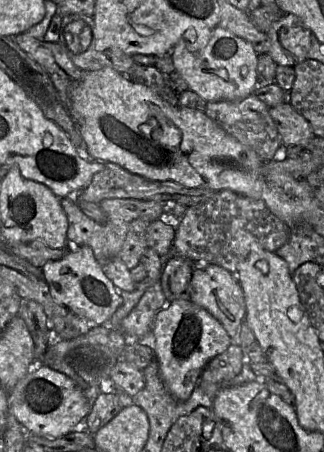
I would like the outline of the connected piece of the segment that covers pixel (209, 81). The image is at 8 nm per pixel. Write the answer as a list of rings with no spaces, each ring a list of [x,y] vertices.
[[[217,26],[206,45],[195,52],[186,49],[182,37],[171,51],[176,72],[192,90],[207,102],[243,99],[253,94],[258,81],[258,53],[252,45],[230,31]]]

